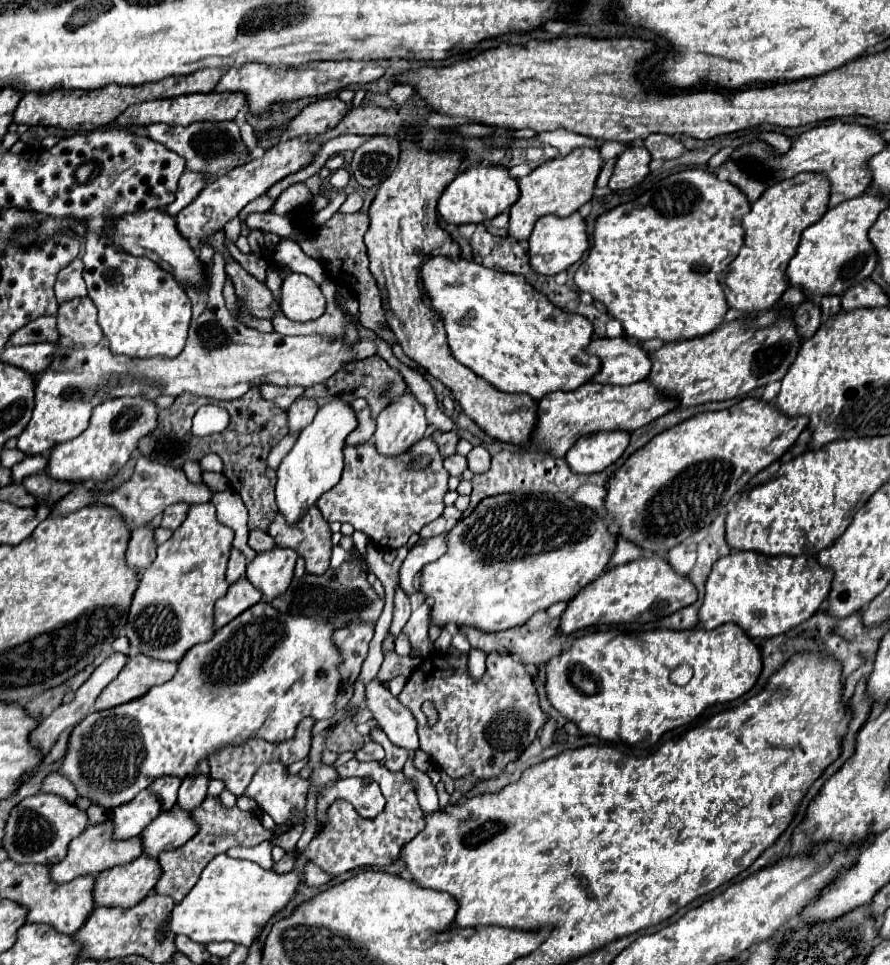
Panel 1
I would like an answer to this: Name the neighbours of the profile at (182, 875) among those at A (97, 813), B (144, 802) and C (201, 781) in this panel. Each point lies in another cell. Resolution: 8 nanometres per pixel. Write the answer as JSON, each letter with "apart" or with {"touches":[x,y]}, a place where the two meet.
{"A":"apart","B":"apart","C":{"touches":[199,805]}}

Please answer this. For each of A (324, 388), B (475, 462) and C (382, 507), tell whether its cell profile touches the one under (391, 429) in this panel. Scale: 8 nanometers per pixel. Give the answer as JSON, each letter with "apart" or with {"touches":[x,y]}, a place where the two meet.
{"A":{"touches":[390,403]},"B":"apart","C":{"touches":[395,455]}}

